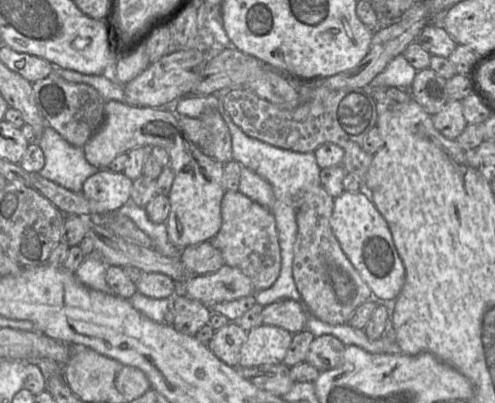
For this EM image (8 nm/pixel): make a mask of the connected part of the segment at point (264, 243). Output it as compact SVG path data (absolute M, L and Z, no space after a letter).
M238 190L226 191L221 202L221 217L221 228L209 242L221 252L225 265L239 268L251 279L256 291L271 287L281 269L278 231L271 210Z

